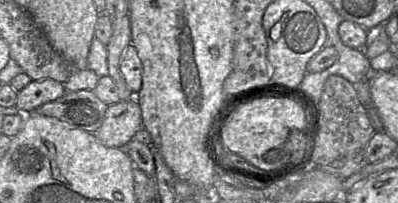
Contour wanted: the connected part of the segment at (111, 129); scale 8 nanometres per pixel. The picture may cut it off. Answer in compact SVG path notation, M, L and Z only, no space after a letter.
M131 92L129 99L107 107L101 126L93 133L103 145L122 148L142 129L137 94Z

